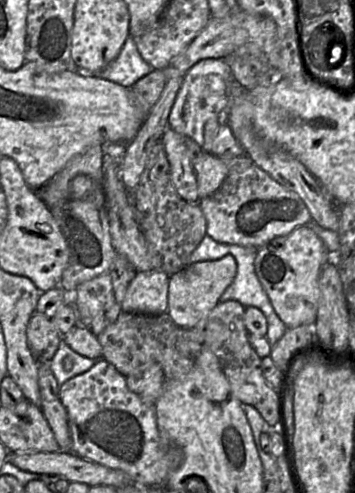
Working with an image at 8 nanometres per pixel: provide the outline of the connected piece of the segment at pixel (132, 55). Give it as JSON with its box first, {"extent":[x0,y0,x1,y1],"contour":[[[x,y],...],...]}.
{"extent":[94,36,153,88],"contour":[[[129,36],[117,58],[94,75],[131,88],[152,70],[153,67],[138,52],[134,38]]]}

